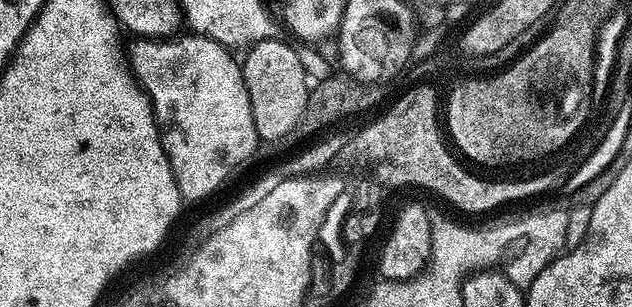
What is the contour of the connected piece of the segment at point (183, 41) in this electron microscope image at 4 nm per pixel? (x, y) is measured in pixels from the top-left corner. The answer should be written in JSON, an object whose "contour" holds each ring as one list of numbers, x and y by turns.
{"contour":[[183,34,136,38,131,47,129,71,151,100,151,110,155,112,155,122,161,128,163,148,180,196,184,200,203,199,230,177,234,167,241,166,254,153,254,145,247,142,253,139,255,126,240,64,231,56,234,54,205,35]]}

